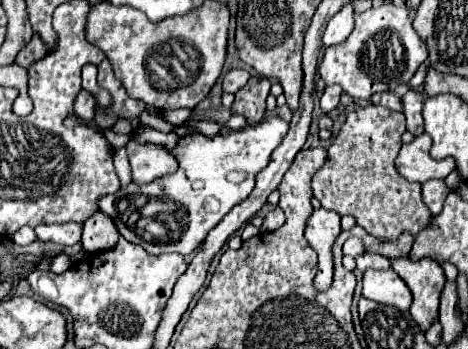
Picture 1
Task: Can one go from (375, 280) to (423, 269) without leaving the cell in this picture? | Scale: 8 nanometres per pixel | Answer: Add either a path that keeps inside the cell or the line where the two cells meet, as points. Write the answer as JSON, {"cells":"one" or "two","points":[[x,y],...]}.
{"cells":"two","points":[[391,268],[405,281],[407,287],[411,290],[413,302],[410,310]]}

